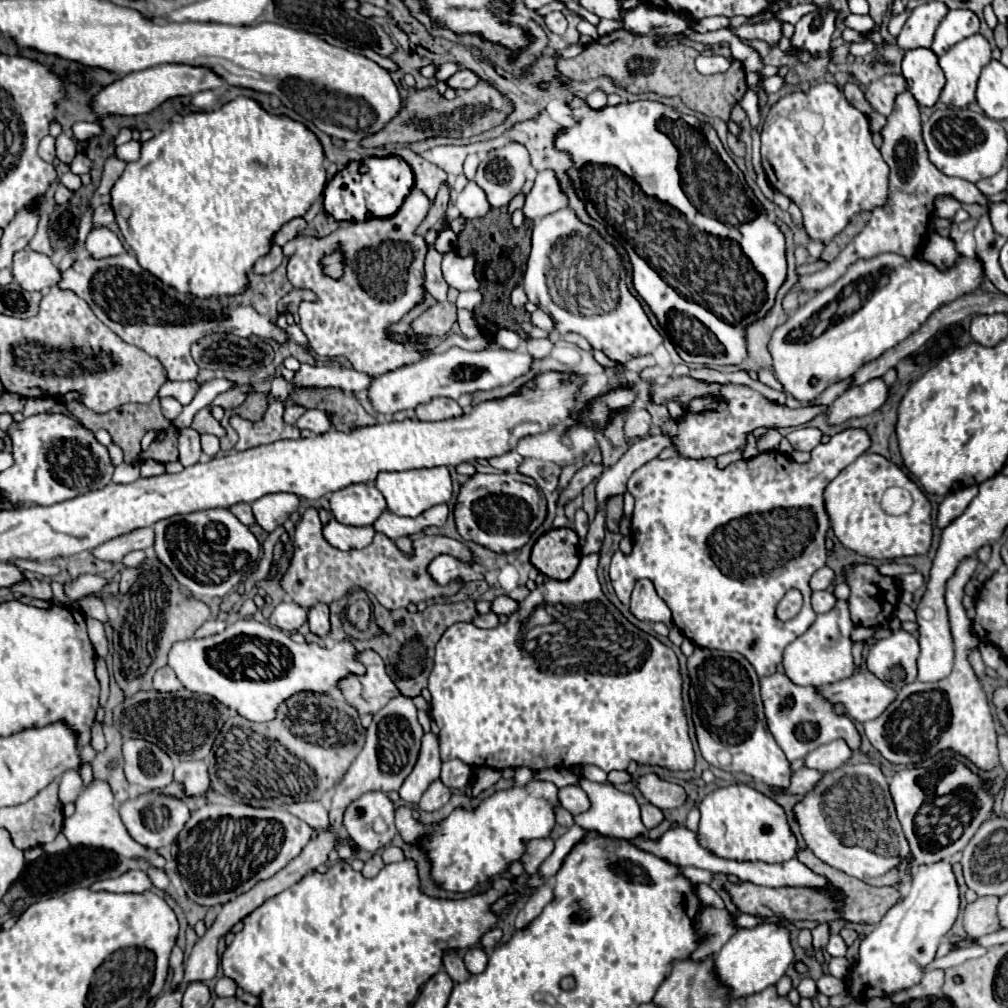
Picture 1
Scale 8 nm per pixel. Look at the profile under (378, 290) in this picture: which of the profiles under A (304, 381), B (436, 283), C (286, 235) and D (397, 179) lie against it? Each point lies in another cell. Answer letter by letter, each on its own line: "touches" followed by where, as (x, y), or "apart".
A: touches (360, 371)
B: touches (423, 274)
C: touches (290, 240)
D: touches (381, 217)

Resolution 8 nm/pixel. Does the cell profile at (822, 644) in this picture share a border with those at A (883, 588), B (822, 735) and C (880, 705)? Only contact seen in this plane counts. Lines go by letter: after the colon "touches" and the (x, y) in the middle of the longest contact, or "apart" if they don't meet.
A: touches (850, 613)
B: touches (796, 683)
C: touches (839, 680)

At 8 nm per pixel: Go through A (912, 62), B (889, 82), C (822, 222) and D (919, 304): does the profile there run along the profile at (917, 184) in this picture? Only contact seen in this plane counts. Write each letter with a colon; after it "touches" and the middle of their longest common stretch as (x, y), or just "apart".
A: touches (913, 97)
B: touches (894, 101)
C: touches (888, 180)
D: touches (860, 259)

